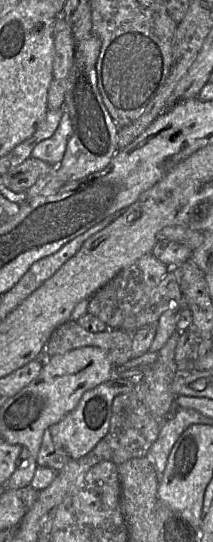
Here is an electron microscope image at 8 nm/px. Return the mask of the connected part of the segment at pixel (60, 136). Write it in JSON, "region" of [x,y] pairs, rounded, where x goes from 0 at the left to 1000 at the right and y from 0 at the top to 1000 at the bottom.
{"region":[[[300,199],[277,232],[244,253],[183,262],[150,277],[146,288],[263,308],[282,303],[310,279],[315,264],[343,245],[324,207]]]}

